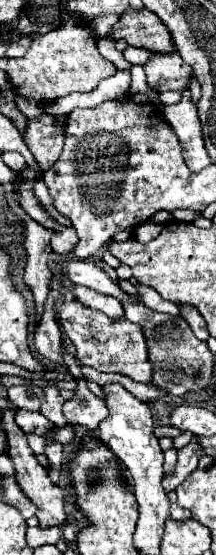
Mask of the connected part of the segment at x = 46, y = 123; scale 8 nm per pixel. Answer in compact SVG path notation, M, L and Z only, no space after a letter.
M41 115L39 119L29 121L27 133L23 139L43 171L51 169L57 157L61 155L63 133L49 115Z

